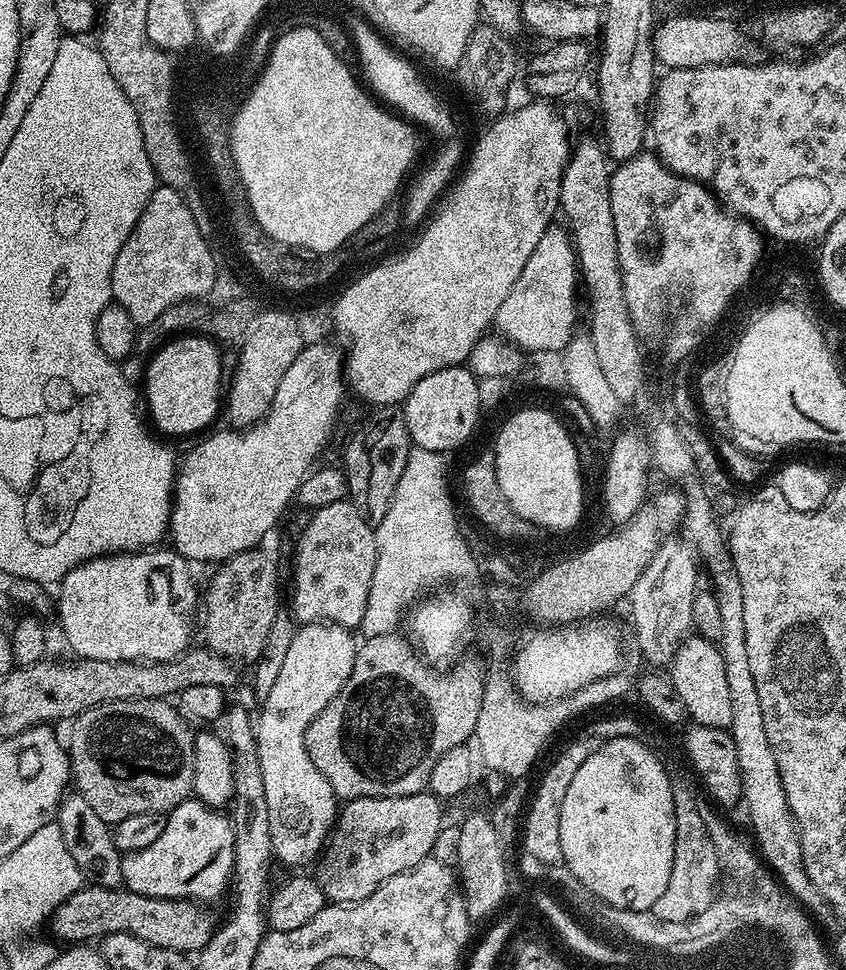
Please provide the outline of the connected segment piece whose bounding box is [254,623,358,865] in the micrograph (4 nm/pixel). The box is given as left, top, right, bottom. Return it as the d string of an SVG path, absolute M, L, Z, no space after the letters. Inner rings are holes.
M305 624L297 627L296 636L290 642L290 651L282 662L282 671L278 682L267 699L262 702L264 708L254 720L256 741L258 742L258 763L262 766L262 783L266 785L266 810L270 810L270 838L272 854L277 861L284 864L308 864L319 857L338 815L338 798L326 782L326 774L310 762L306 750L306 730L326 706L340 693L346 678L357 671L356 654L358 640L349 629L337 624Z

